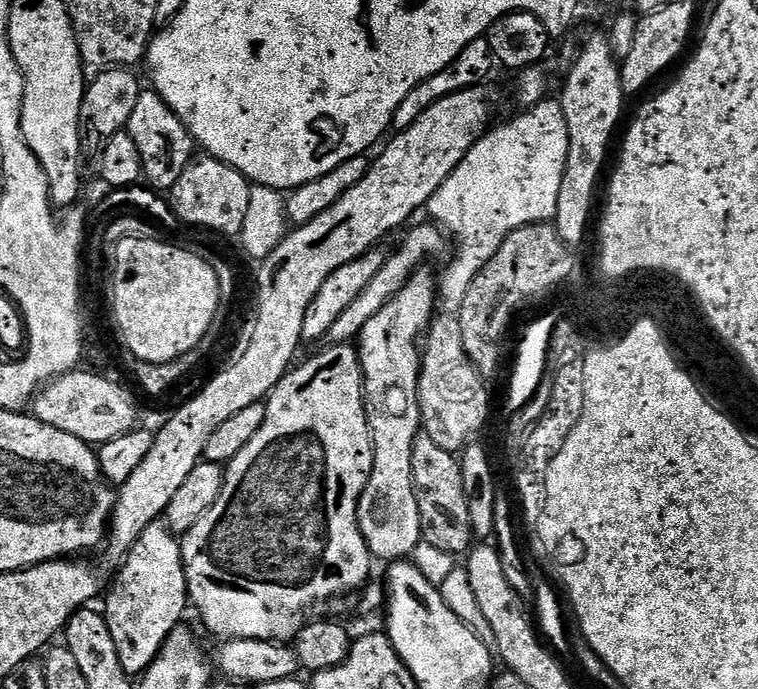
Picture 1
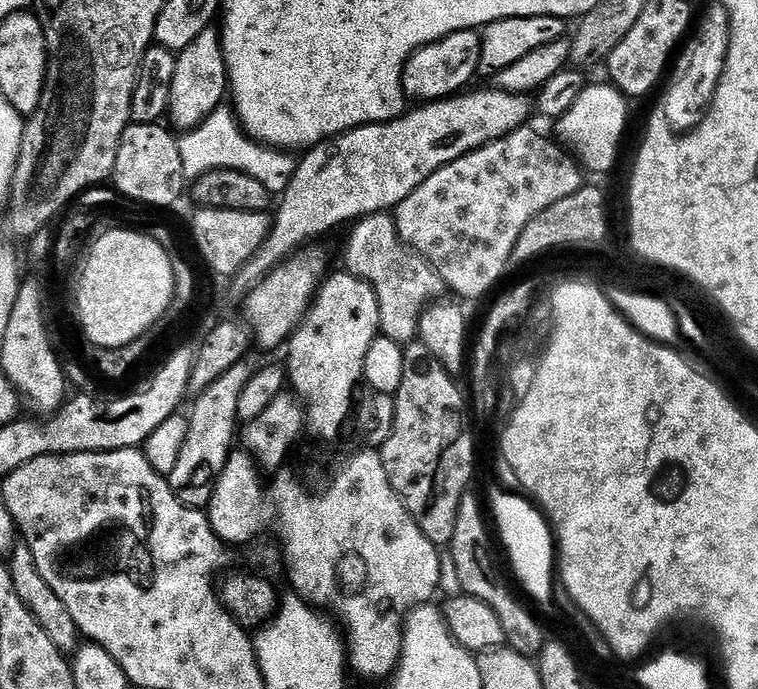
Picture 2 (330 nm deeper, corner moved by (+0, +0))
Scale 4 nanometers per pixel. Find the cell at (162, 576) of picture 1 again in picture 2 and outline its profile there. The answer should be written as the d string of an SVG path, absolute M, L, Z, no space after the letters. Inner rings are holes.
M248 362L235 364L226 370L226 374L222 374L222 378L218 378L218 382L195 397L196 405L188 416L186 442L182 442L182 450L178 450L178 463L166 477L174 494L188 508L204 510L208 507L214 486L226 466L229 454L234 451L232 439L238 436L238 398L242 398L242 390L246 390L246 382L250 382L253 371L253 365L248 365Z

